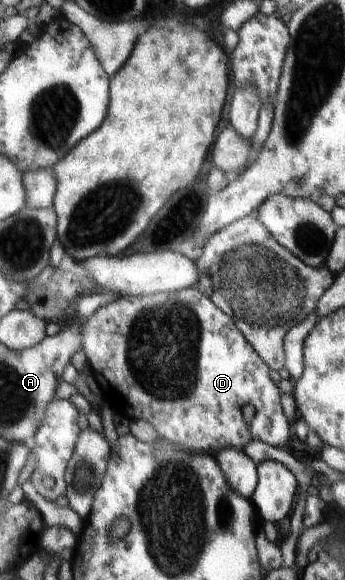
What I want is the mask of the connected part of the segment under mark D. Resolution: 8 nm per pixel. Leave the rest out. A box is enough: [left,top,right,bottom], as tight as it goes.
[80,288,292,455]

